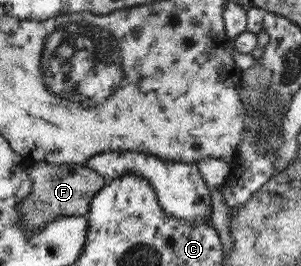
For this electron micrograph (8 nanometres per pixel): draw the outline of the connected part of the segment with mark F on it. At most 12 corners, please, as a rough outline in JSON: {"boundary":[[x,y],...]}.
{"boundary":[[28,162],[25,232],[85,216],[107,180],[87,166]]}

